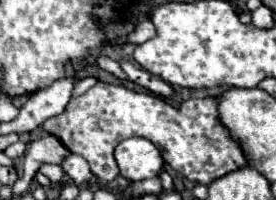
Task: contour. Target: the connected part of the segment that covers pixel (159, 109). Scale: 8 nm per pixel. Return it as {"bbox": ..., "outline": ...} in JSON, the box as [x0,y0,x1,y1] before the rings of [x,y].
{"bbox":[43,82,247,184],"outline":[[[99,82],[85,94],[71,98],[63,114],[45,120],[43,130],[59,138],[69,152],[83,156],[89,162],[91,172],[105,182],[111,182],[117,176],[117,164],[113,158],[115,146],[131,136],[151,140],[157,148],[161,148],[163,160],[175,172],[201,184],[209,184],[215,178],[247,164],[239,146],[235,146],[227,130],[219,126],[215,98],[189,98],[181,104],[181,108],[173,108],[159,96]]]}

